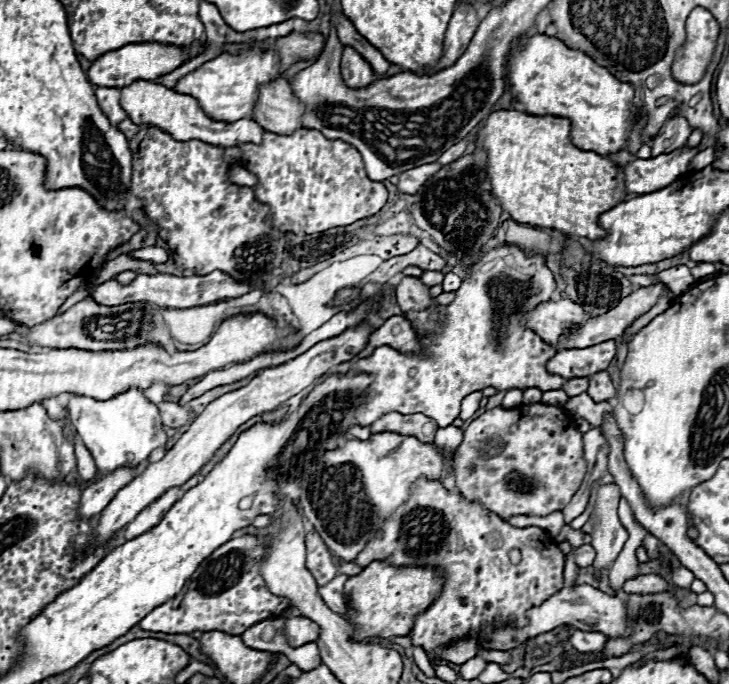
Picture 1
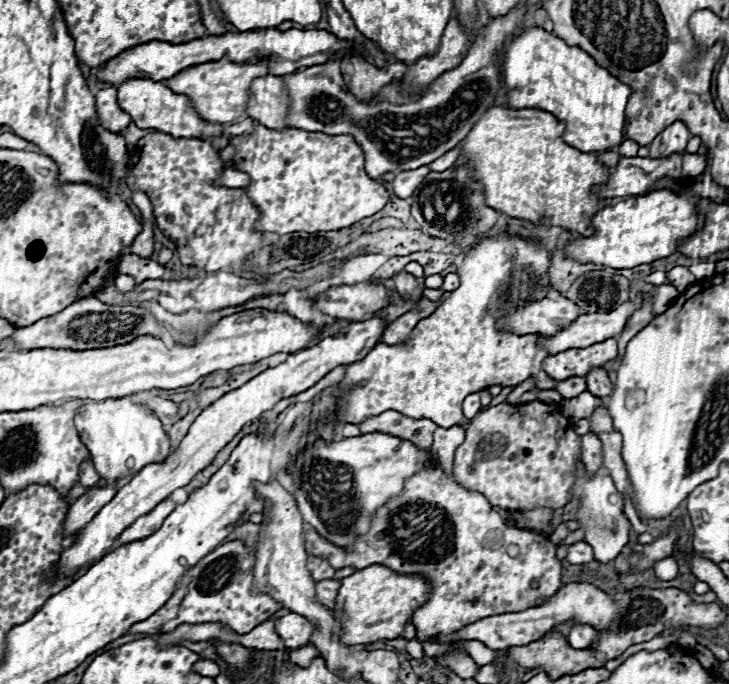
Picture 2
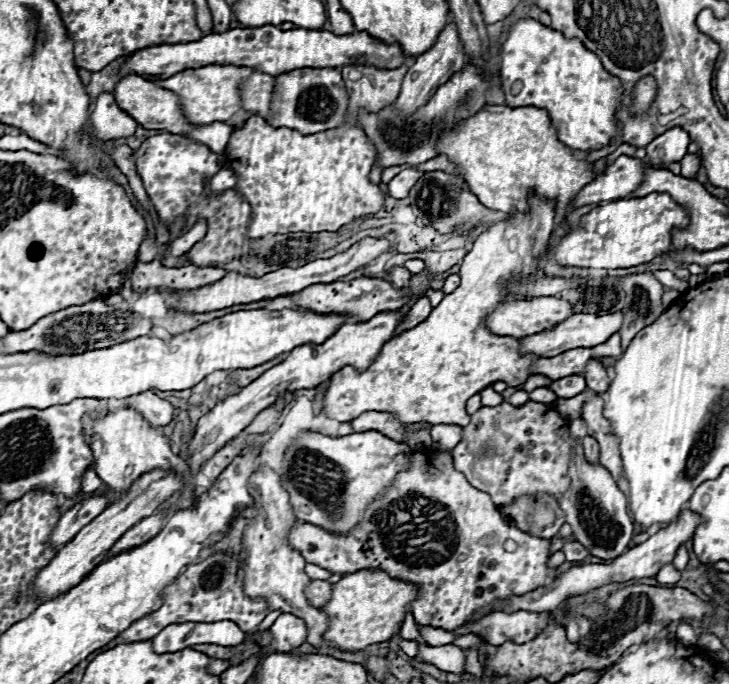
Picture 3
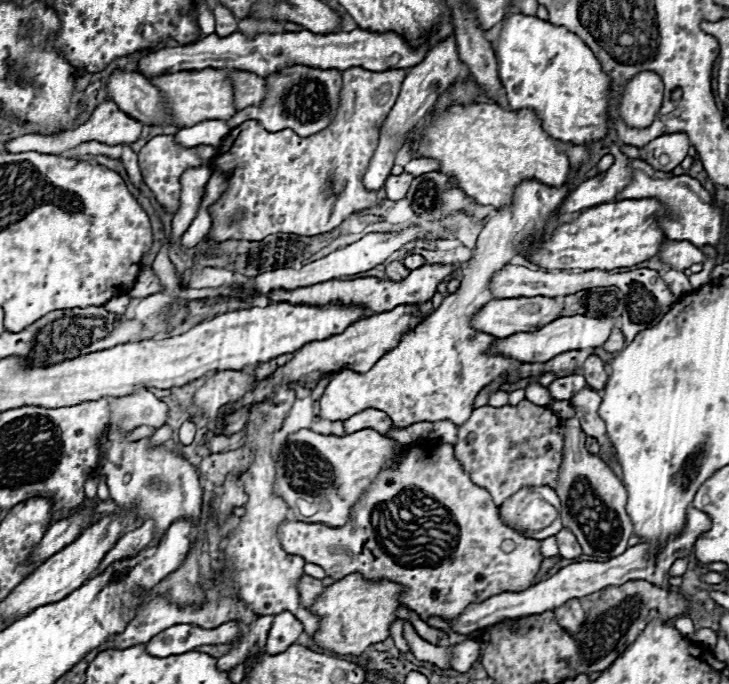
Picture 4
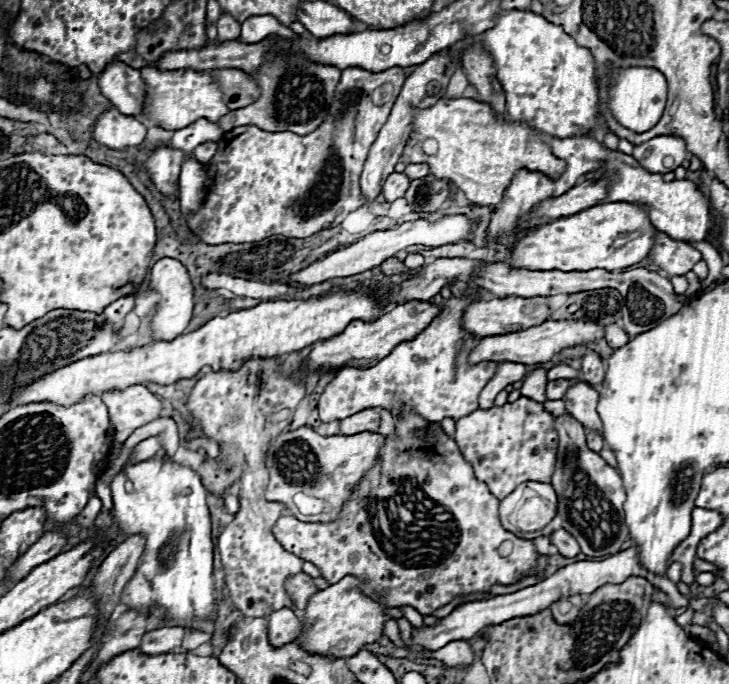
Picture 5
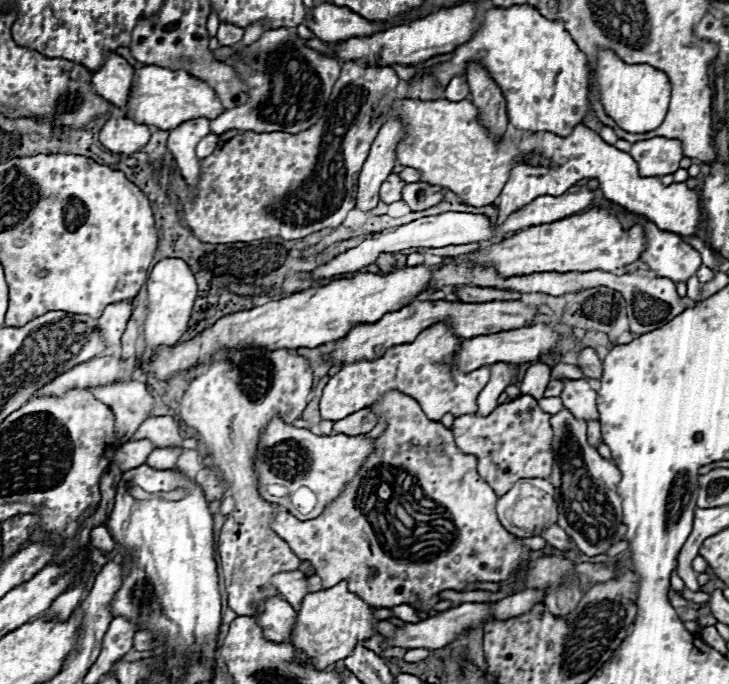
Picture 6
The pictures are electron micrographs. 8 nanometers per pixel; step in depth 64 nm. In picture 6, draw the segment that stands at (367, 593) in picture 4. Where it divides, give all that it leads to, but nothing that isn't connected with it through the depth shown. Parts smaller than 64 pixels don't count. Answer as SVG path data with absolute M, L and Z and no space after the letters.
M342 580L328 590L320 590L304 596L288 642L298 652L308 656L308 664L312 664L314 668L326 668L350 656L360 640L366 640L376 632L374 624L378 620L374 618L372 612L374 608L368 606L364 600L360 600L356 594L348 592L346 582Z

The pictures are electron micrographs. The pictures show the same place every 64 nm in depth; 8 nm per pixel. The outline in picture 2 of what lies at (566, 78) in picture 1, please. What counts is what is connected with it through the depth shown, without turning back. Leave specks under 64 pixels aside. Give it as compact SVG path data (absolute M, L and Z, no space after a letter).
M538 26L522 28L504 50L504 88L510 108L538 108L552 112L566 124L562 134L564 142L580 152L604 152L620 146L624 136L624 108L630 96L630 88L616 80L606 68L600 68L588 52L576 46L564 44L556 34Z

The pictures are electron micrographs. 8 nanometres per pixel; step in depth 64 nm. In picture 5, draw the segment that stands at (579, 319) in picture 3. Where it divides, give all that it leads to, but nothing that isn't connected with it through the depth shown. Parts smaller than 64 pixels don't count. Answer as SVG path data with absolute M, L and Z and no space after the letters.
M546 320L544 324L510 332L510 334L500 334L500 336L486 336L476 342L476 348L470 352L468 362L478 364L478 362L516 362L516 364L542 364L552 360L554 354L558 354L562 348L576 346L576 344L588 344L592 340L604 338L604 328L598 324L582 322L582 320Z

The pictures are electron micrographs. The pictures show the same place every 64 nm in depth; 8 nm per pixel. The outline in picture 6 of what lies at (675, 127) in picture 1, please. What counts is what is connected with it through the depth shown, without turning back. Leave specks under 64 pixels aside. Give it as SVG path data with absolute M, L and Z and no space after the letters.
M656 136L650 140L634 142L630 156L640 166L640 176L666 176L678 170L682 156L682 144L672 138Z

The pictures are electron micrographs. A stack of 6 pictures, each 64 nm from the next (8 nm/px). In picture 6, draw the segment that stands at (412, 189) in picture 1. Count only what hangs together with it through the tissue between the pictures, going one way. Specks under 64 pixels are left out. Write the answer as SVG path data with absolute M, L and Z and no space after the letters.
M390 174L390 176L384 180L382 188L380 188L380 200L386 202L386 204L392 204L392 202L400 200L400 192L402 192L404 184L406 184L406 182L402 182L396 174Z

